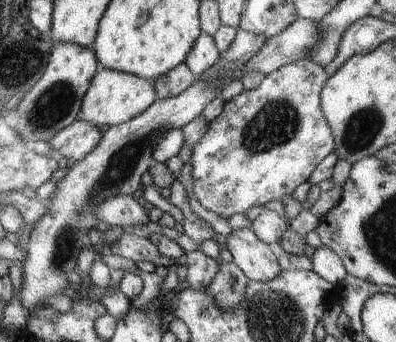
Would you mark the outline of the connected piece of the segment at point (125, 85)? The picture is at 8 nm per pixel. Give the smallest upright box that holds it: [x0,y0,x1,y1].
[80,67,156,127]

